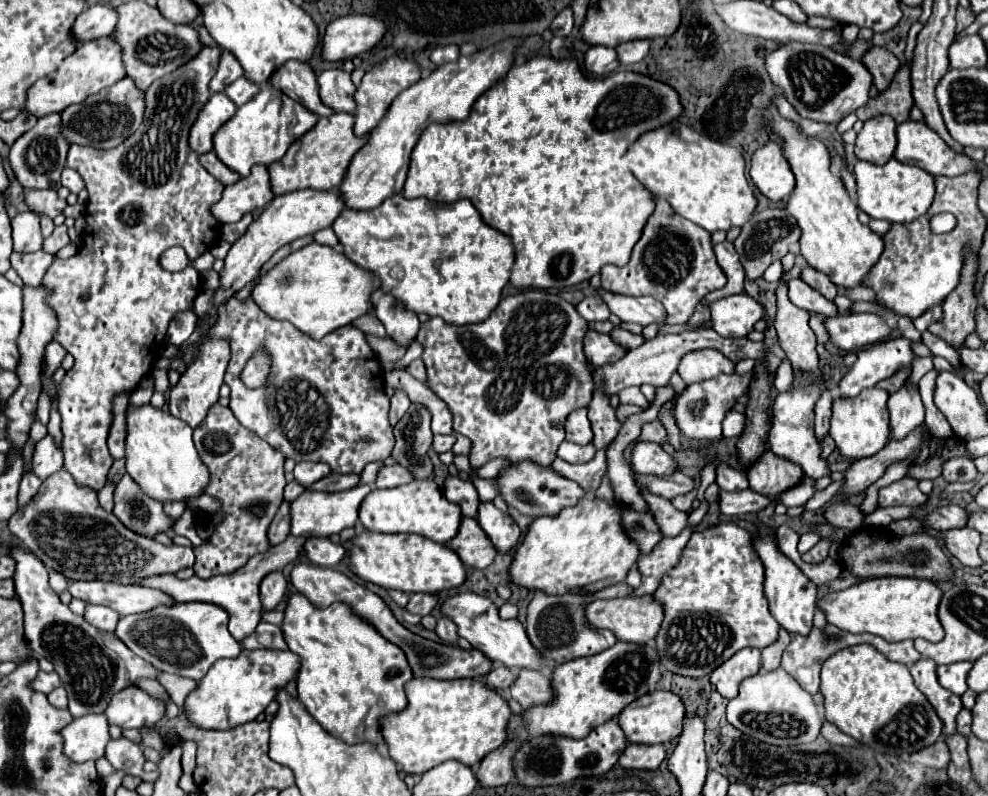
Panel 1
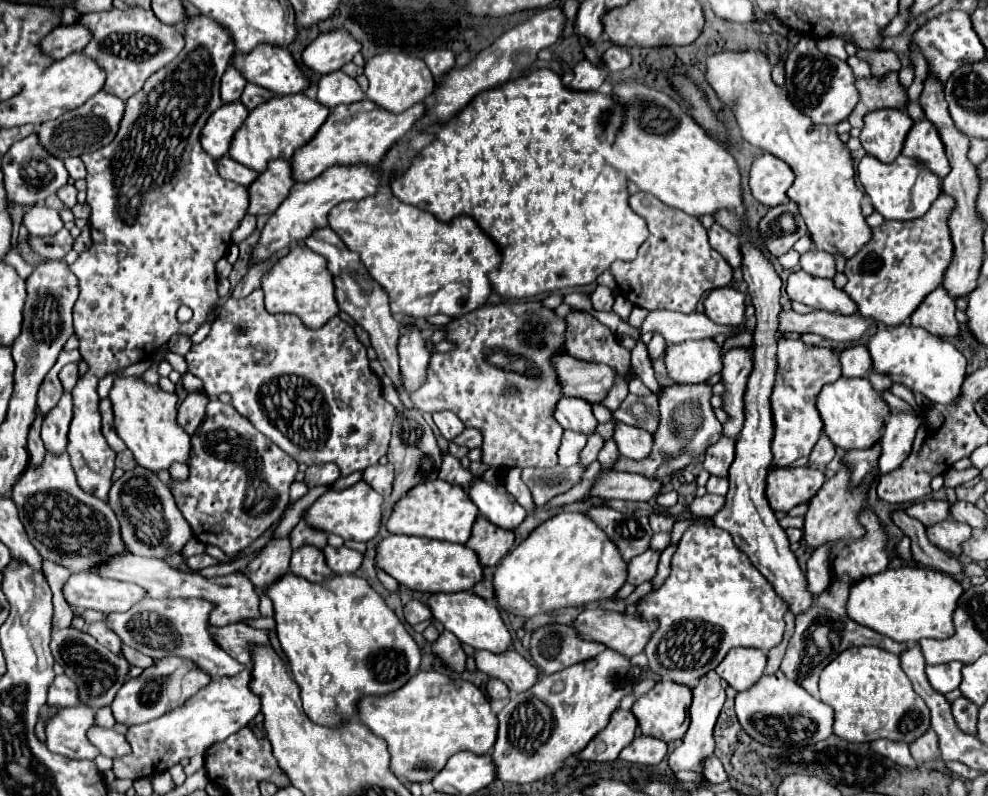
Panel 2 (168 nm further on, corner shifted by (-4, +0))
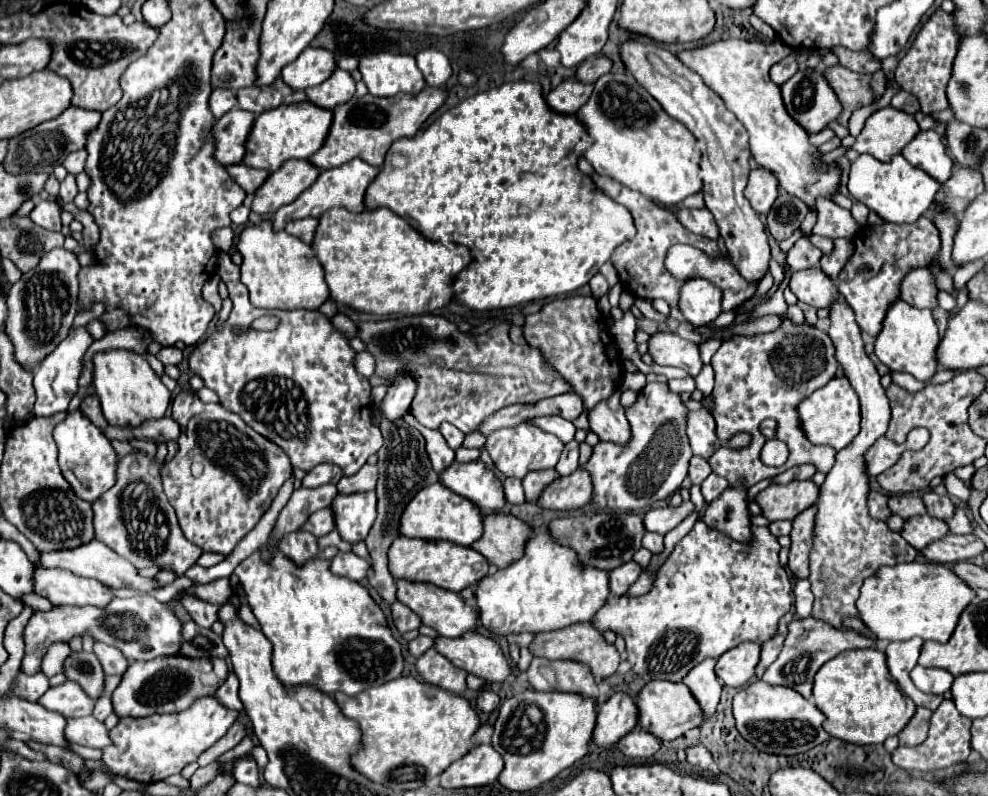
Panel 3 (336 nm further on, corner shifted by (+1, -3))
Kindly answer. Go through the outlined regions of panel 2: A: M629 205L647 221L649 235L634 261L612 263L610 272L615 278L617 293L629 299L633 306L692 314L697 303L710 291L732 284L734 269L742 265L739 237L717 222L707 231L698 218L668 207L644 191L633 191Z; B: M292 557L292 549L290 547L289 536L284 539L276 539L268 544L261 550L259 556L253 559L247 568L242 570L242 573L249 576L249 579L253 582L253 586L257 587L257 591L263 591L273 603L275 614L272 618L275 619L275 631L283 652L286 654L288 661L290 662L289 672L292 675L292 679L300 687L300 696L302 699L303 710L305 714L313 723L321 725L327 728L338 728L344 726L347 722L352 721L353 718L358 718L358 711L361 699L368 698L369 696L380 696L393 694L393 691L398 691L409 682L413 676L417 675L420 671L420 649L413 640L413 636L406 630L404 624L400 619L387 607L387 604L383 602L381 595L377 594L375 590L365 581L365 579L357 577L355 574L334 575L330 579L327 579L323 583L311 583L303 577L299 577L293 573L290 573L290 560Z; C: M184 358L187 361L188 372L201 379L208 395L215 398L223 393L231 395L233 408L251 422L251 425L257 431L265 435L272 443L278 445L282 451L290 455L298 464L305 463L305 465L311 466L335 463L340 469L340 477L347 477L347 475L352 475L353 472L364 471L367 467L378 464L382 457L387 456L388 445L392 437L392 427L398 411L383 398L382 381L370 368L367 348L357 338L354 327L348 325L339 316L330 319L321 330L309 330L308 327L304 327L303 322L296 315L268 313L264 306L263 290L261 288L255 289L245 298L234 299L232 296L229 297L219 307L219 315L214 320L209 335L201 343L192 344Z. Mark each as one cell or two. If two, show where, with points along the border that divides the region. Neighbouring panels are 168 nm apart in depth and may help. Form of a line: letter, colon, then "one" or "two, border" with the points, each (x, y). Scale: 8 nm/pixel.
A: two, border (708, 231), (707, 236), (710, 245), (733, 269)
B: two, border (289, 573), (283, 574), (275, 582), (271, 583), (264, 592)
C: one

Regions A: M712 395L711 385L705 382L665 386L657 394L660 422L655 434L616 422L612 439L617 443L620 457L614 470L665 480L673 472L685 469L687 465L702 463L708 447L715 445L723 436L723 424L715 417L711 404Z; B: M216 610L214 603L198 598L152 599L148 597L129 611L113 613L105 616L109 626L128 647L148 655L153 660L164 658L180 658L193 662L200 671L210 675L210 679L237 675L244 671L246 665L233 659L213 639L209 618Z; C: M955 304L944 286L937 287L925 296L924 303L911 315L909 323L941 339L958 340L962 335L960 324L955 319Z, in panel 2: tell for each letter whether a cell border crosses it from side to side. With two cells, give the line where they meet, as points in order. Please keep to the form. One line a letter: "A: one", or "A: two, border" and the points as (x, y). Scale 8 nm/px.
A: two, border (653, 434), (651, 453), (647, 457), (634, 461), (625, 456), (620, 456)
B: one
C: one

